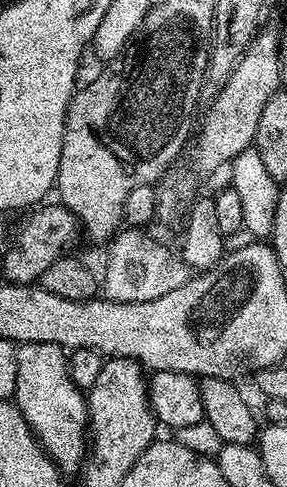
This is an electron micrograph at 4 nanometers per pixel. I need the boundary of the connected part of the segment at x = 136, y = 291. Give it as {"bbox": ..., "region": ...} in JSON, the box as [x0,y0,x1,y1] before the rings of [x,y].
{"bbox":[100,229,191,303],"region":[[[122,229],[109,240],[110,252],[106,255],[106,268],[100,271],[100,291],[103,296],[117,303],[143,303],[156,301],[172,289],[180,289],[191,278],[191,268],[186,266],[181,254],[165,251],[153,243],[142,229]]]}

